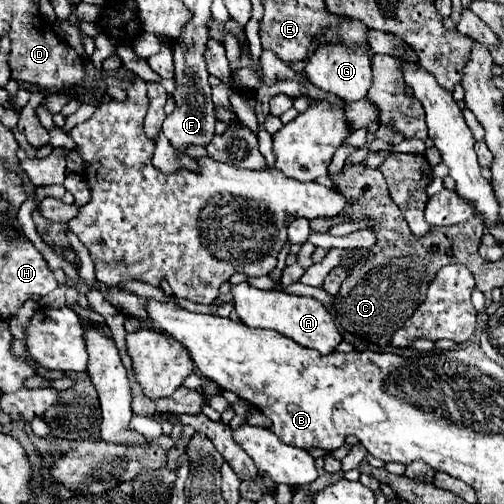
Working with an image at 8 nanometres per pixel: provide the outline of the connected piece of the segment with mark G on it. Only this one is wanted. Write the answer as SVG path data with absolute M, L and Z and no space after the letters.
M333 42L333 46L321 46L321 50L315 50L305 66L305 72L313 86L339 96L347 104L365 98L373 80L371 54L365 54L365 50L349 50L349 46L341 46L341 42Z

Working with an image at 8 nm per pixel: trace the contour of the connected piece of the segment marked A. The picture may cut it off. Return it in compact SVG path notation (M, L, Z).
M247 282L231 286L233 306L243 324L249 328L269 328L275 330L305 348L315 348L321 354L329 354L341 342L341 334L329 314L329 310L315 298L295 296L283 290L259 290Z

